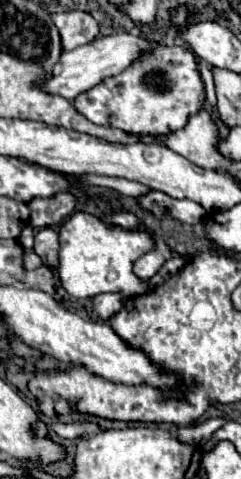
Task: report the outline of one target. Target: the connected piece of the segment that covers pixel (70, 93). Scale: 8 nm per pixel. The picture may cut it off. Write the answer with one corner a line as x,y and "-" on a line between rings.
118,33
118,35
94,39
92,43
86,43
82,47
76,47
72,51
62,53
56,67
52,69
52,73
46,79
42,79
40,83
36,83
36,87
40,87
42,91
48,91
50,95
74,99
76,95
98,85
102,79
118,75
122,69
126,69
142,53
142,49
150,49
150,47
152,47
150,39
142,39
142,37
136,37
130,33

